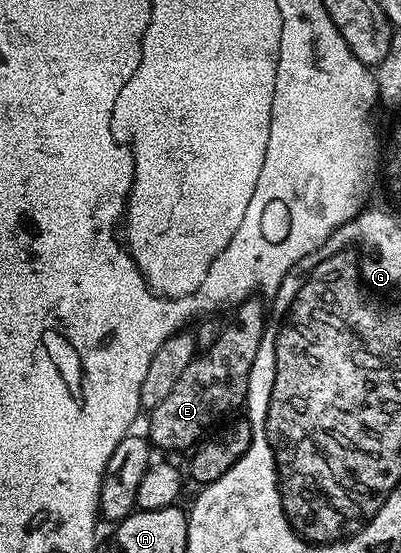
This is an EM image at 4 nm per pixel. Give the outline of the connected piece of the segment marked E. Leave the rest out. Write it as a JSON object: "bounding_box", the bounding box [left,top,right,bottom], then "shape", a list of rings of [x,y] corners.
{"bounding_box":[149,296,265,452],"shape":[[[252,296],[239,303],[231,327],[204,354],[202,351],[191,361],[181,380],[177,380],[173,392],[169,392],[169,396],[165,396],[165,400],[150,411],[149,441],[152,447],[159,449],[160,446],[163,452],[190,451],[212,427],[234,415],[234,410],[246,403],[249,372],[253,368],[253,360],[257,360],[265,329],[265,306],[259,300]]]}

